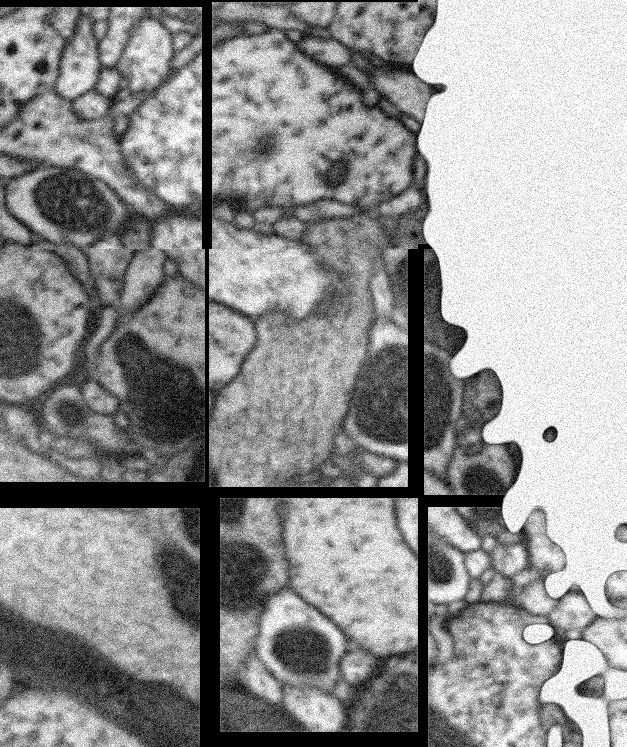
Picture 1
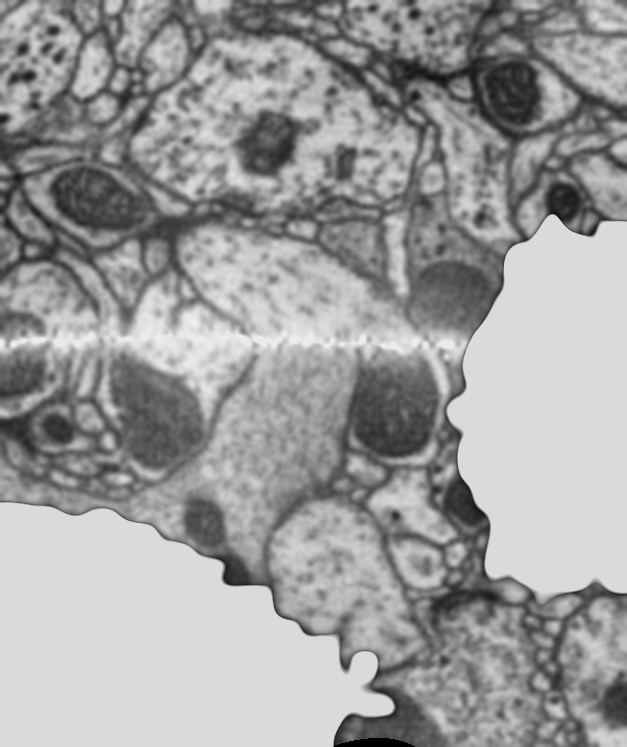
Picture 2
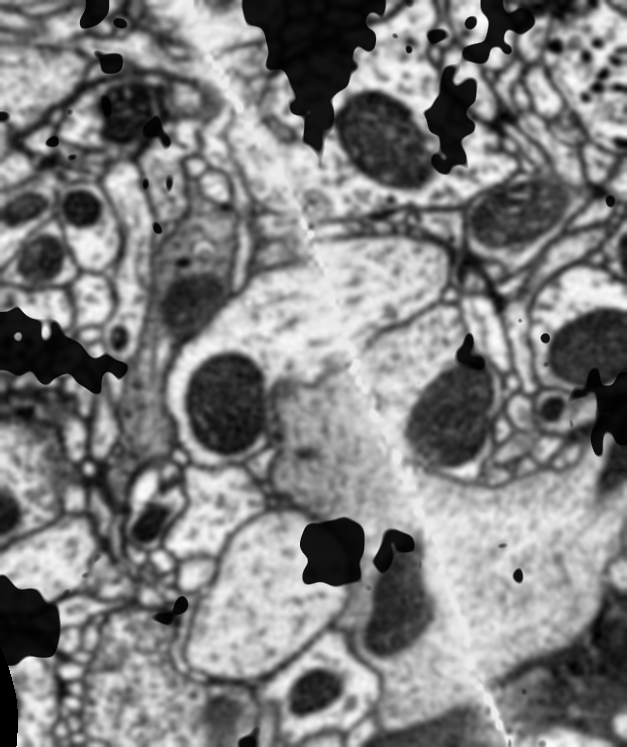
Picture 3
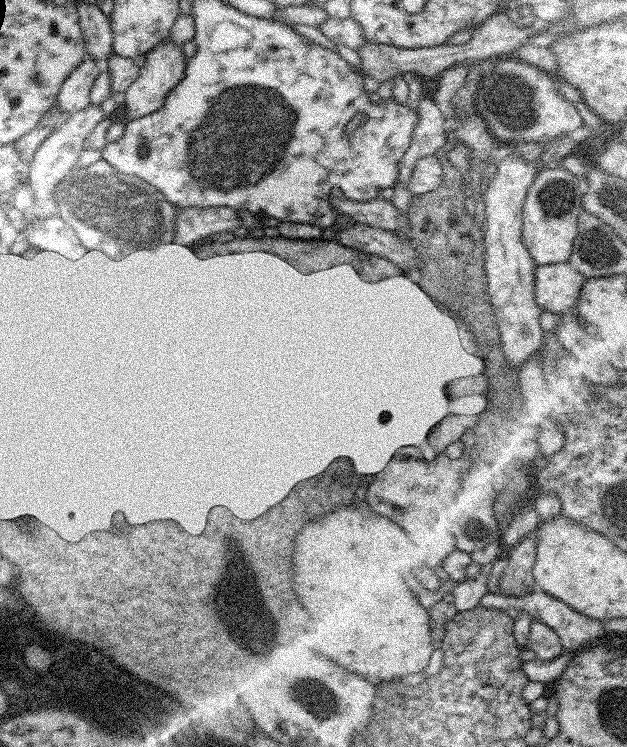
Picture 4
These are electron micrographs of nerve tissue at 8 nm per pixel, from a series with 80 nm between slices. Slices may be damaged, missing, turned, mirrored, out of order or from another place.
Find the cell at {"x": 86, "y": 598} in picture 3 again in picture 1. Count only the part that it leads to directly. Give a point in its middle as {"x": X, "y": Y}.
{"x": 574, "y": 611}

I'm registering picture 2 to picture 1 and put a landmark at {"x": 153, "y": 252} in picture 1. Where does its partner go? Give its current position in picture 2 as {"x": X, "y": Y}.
{"x": 168, "y": 269}

